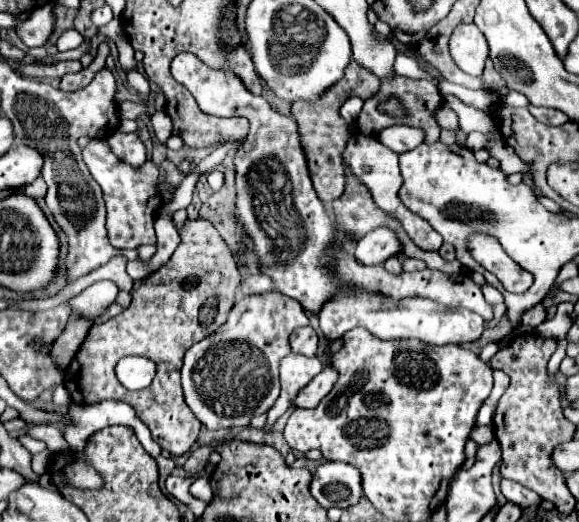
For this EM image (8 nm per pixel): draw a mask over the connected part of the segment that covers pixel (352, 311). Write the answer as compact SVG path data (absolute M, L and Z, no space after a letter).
M341 289L319 313L321 331L327 339L335 341L345 335L345 331L351 331L353 327L365 327L379 339L419 339L427 345L462 345L476 341L484 331L484 320L481 315L467 311L467 309L447 309L435 301L429 299L401 299L393 301L383 295L371 295L371 293L345 293Z

